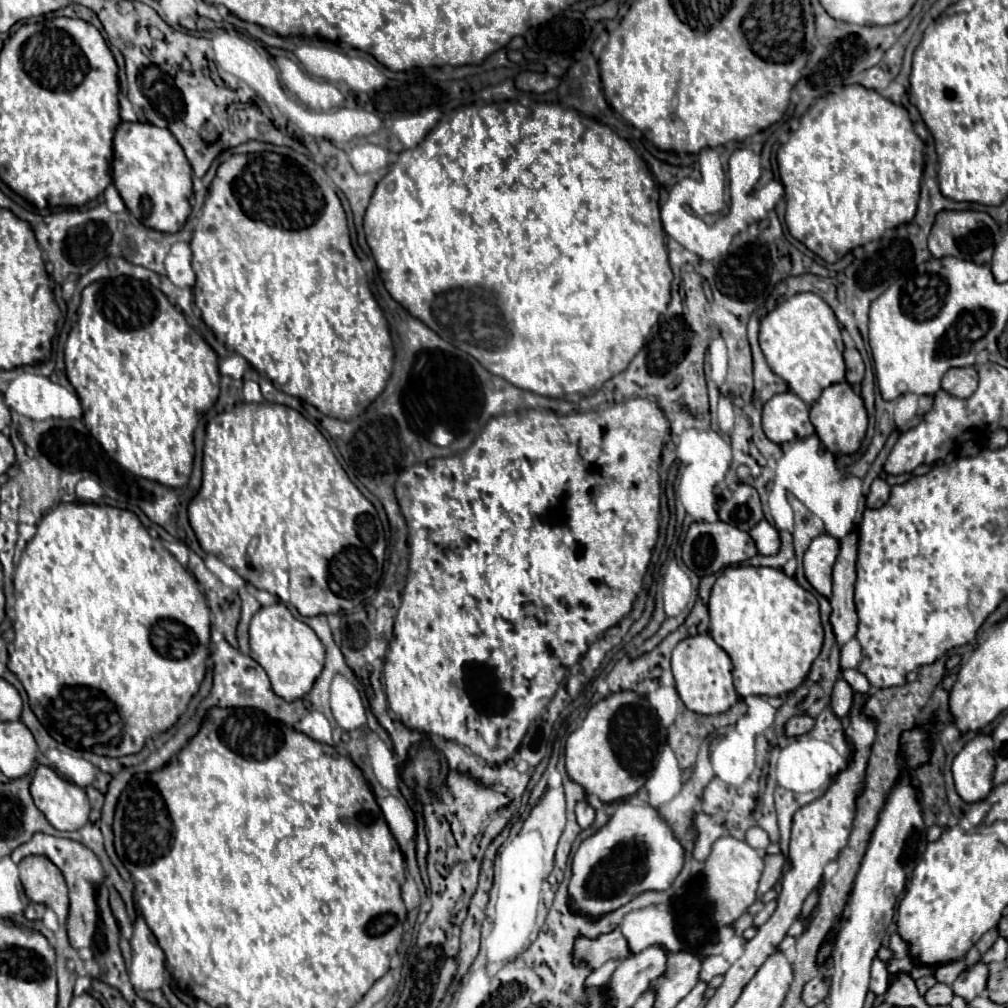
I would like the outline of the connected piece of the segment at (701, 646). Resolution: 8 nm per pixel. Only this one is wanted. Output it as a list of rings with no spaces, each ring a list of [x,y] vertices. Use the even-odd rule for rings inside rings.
[[[709,633],[685,637],[681,643],[677,643],[671,657],[671,669],[675,675],[675,687],[681,701],[685,703],[687,709],[695,713],[701,715],[725,713],[733,703],[739,701],[739,695],[733,689],[733,681],[731,681],[731,659],[713,641]]]

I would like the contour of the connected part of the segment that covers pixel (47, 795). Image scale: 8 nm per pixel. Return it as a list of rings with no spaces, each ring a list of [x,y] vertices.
[[[39,765],[31,781],[31,795],[37,809],[59,831],[77,831],[89,819],[85,789],[61,779],[51,767]]]

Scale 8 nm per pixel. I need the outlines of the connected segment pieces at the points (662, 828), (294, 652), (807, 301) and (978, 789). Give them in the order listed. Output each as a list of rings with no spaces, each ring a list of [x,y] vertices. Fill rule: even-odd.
[[[621,801],[613,811],[613,815],[609,817],[609,821],[603,827],[599,827],[593,835],[583,839],[577,851],[573,853],[573,863],[571,863],[573,875],[567,887],[569,909],[577,915],[599,919],[623,907],[643,891],[667,891],[673,885],[675,877],[681,873],[683,863],[685,863],[685,851],[679,839],[675,837],[675,833],[671,831],[671,825],[659,815],[659,811],[651,805],[635,805],[631,801]]]
[[[275,603],[271,607],[261,607],[253,615],[249,635],[251,635],[253,659],[261,663],[261,667],[267,671],[273,691],[281,699],[293,701],[311,691],[315,679],[323,669],[325,647],[309,625],[295,619],[293,613],[283,603]]]
[[[797,293],[763,317],[759,345],[769,367],[809,405],[819,399],[825,387],[845,381],[841,329],[833,309],[817,293]]]
[[[975,735],[953,759],[953,779],[959,797],[967,803],[983,801],[993,789],[993,739]]]

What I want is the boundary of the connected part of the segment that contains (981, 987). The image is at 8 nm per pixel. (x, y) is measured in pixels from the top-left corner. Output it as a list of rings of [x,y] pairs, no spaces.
[[[977,963],[973,969],[969,971],[963,971],[955,983],[951,985],[953,993],[963,997],[967,1003],[971,1003],[977,995],[981,995],[985,991],[985,983],[987,983],[987,975],[989,975],[989,969],[985,963]]]

